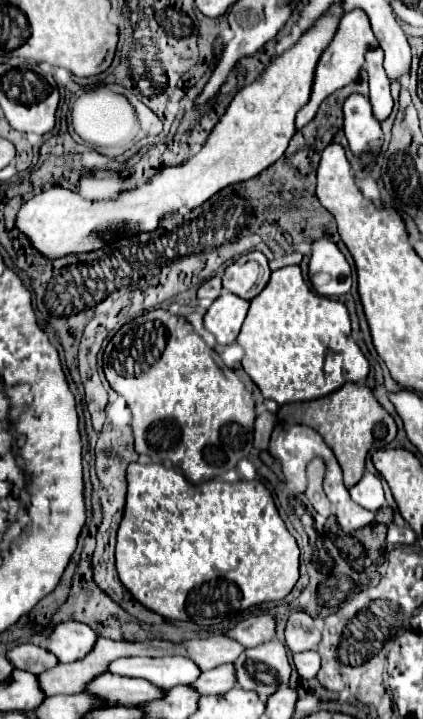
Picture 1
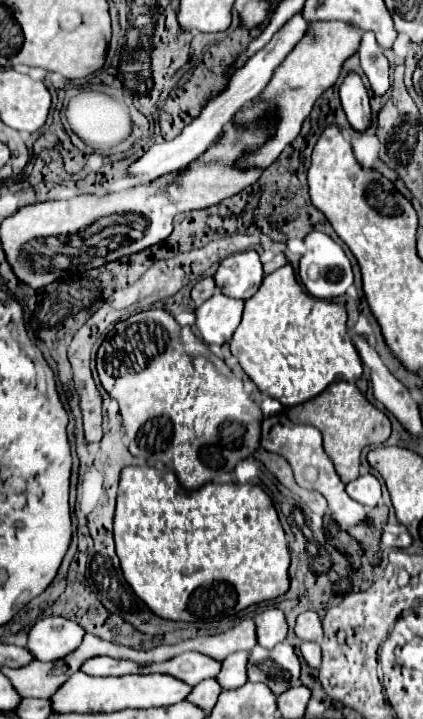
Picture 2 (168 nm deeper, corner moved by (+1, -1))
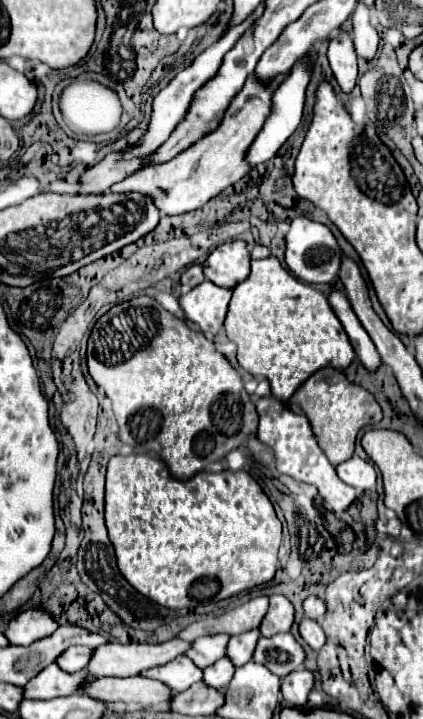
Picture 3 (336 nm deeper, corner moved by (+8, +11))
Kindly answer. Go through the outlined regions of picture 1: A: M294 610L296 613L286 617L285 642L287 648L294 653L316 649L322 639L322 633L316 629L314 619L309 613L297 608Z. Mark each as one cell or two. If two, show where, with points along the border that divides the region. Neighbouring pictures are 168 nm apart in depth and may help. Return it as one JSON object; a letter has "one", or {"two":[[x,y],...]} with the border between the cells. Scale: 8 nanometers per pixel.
{"A":"one"}

